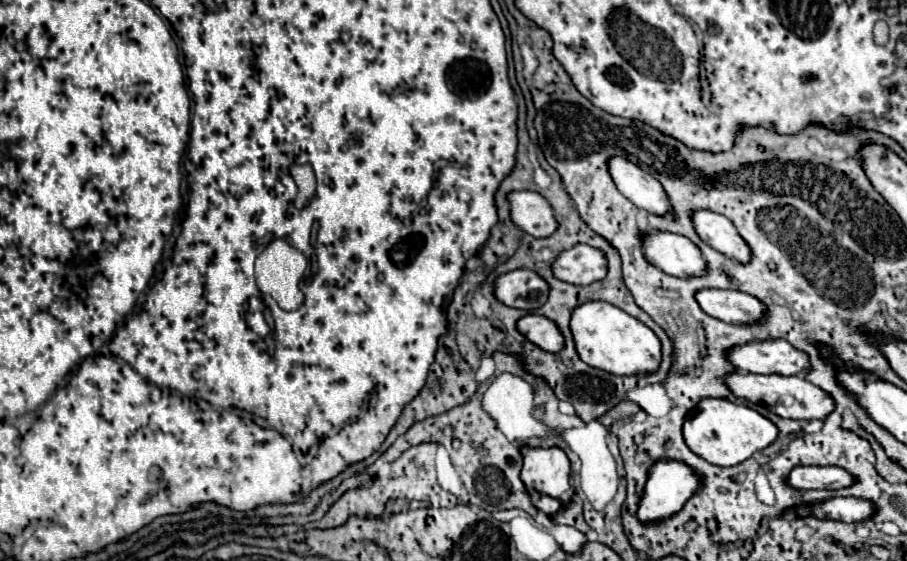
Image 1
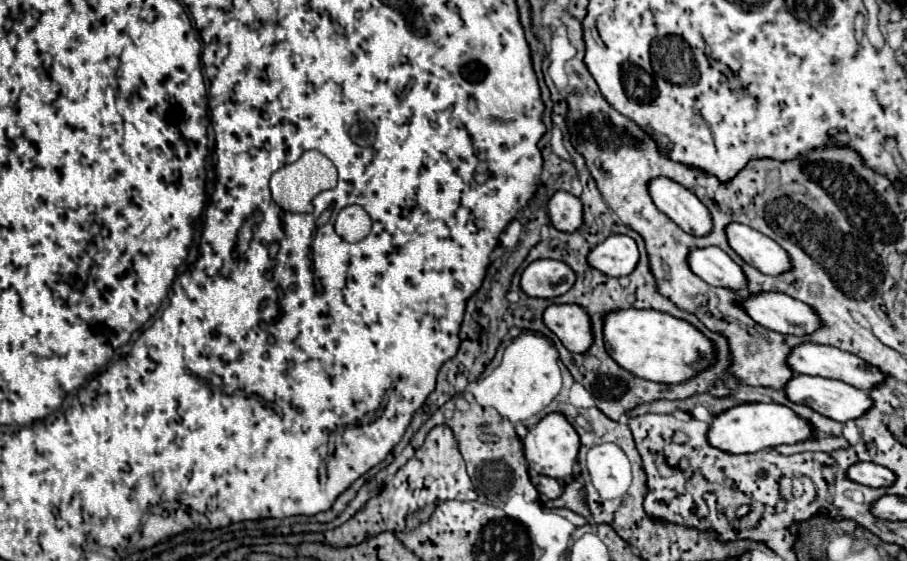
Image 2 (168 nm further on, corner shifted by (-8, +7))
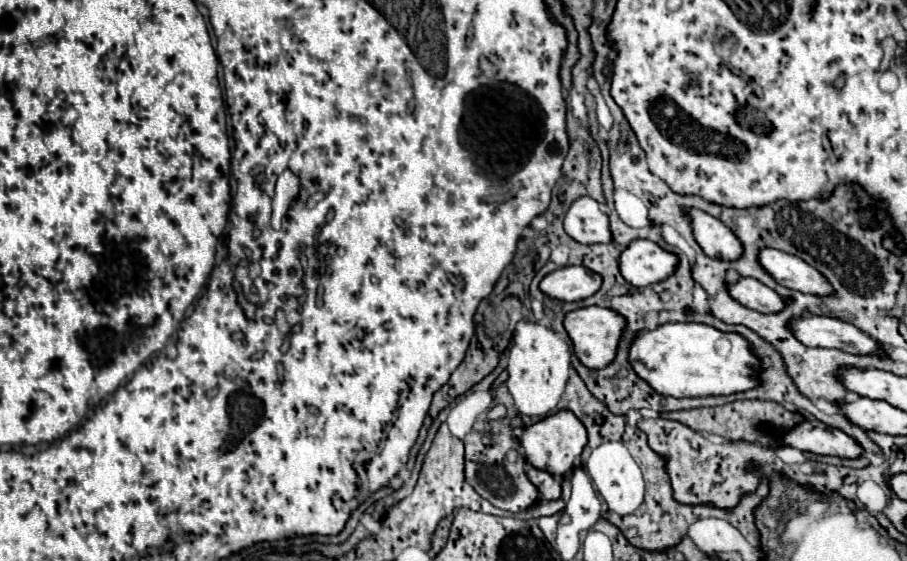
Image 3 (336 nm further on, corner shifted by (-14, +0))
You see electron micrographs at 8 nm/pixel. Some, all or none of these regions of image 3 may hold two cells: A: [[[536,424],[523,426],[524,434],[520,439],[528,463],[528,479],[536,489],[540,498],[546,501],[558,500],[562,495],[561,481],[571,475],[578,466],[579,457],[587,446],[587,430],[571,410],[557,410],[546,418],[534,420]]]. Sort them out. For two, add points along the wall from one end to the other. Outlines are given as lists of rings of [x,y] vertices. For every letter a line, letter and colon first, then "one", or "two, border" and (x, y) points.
A: two, border (528, 465), (530, 464), (535, 469), (542, 469), (561, 479)

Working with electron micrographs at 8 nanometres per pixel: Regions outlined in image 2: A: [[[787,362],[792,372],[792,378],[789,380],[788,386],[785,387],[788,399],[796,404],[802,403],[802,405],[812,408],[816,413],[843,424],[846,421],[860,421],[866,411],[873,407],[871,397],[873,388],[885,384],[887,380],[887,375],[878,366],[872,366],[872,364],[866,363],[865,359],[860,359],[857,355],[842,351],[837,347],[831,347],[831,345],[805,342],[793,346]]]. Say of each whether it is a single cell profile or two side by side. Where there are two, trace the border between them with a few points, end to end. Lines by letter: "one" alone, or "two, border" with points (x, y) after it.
A: two, border (792, 375), (801, 373), (833, 378), (870, 392)

